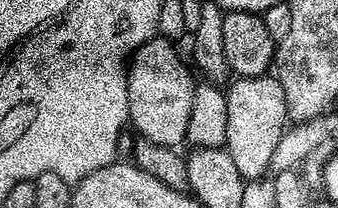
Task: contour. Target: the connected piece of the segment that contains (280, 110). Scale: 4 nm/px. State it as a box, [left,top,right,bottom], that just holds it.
[224,76,287,180]

